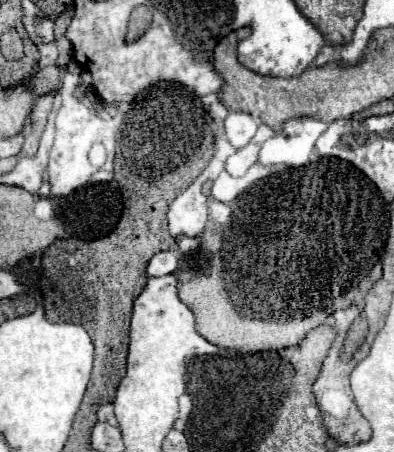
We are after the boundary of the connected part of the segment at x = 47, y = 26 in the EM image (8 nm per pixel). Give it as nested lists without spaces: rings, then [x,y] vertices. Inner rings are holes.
[[[50,18],[38,20],[38,32],[40,32],[40,36],[42,36],[44,40],[52,42],[52,40],[54,40],[54,22],[52,22]]]

